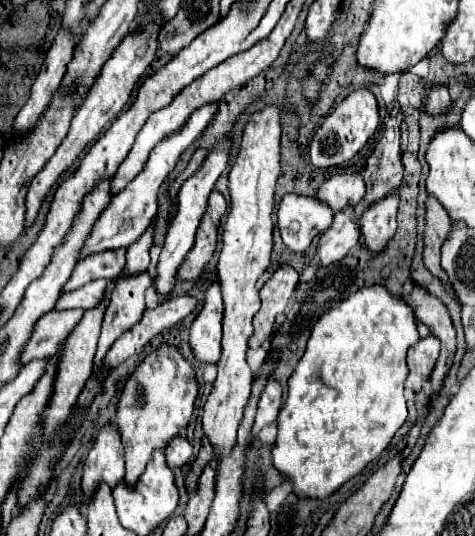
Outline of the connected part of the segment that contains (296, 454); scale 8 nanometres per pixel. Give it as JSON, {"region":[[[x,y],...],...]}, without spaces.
{"region":[[[383,285],[363,287],[321,315],[311,331],[305,355],[289,379],[287,399],[277,417],[279,435],[273,447],[275,467],[293,481],[293,491],[299,497],[329,497],[345,481],[359,475],[389,445],[395,431],[407,419],[403,383],[409,367],[405,355],[409,345],[417,341],[419,333],[413,309]]]}

